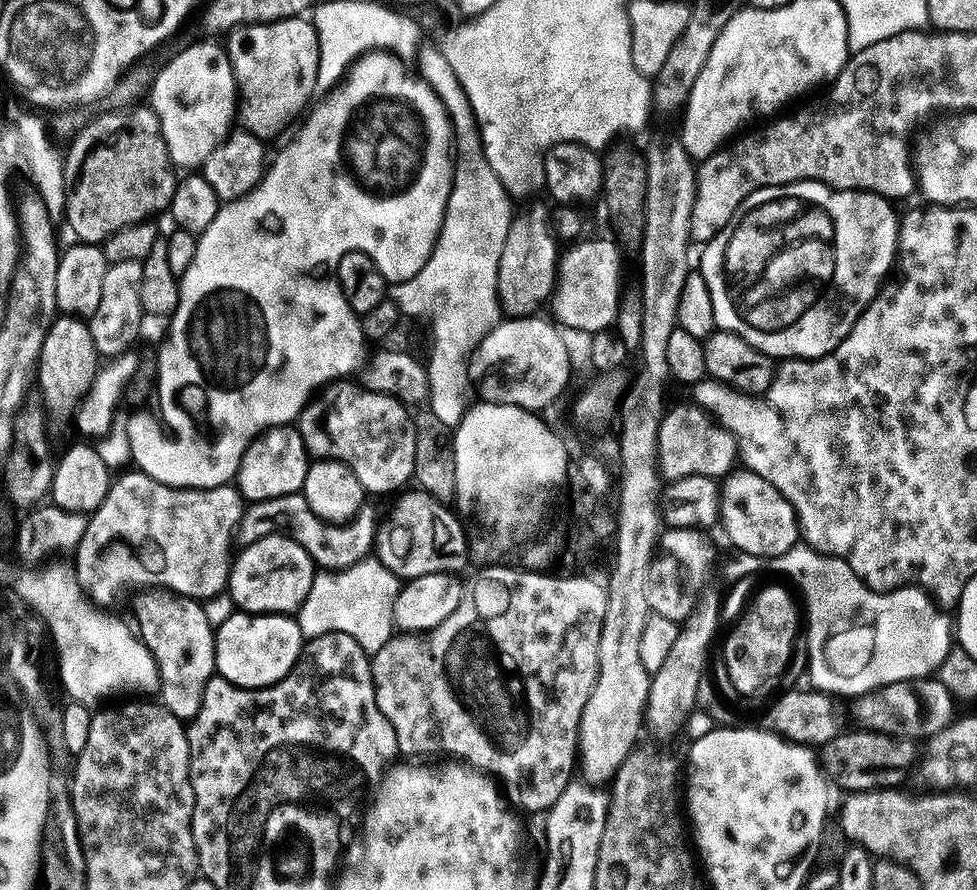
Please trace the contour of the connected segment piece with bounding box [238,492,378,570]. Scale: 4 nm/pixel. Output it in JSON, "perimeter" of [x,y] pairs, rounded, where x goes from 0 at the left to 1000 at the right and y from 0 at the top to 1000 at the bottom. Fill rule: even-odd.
{"perimeter":[[[307,553],[293,555],[289,560],[263,562],[255,565],[250,572],[250,581],[246,584],[244,607],[253,613],[273,602],[290,600],[300,607],[317,622],[320,634],[328,640],[349,640],[362,636],[367,629],[382,619],[387,597],[387,582],[379,569],[369,566],[359,584],[351,589],[341,589],[321,578]]]}

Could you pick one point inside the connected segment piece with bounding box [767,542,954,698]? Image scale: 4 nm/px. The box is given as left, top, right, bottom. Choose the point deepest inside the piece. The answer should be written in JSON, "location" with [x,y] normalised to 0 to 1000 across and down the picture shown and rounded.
{"location":[879,719]}

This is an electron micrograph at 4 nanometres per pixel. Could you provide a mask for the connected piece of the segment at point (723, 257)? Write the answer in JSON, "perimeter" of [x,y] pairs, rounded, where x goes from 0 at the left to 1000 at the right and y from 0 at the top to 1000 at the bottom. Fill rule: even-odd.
{"perimeter":[[[818,202],[812,207],[801,207],[800,209],[788,209],[787,211],[777,211],[772,213],[755,231],[751,245],[747,245],[745,256],[735,258],[731,267],[720,275],[716,288],[714,303],[721,310],[723,321],[727,326],[727,339],[731,344],[731,357],[733,367],[738,373],[750,373],[755,375],[768,389],[772,389],[777,396],[791,402],[814,402],[817,404],[835,404],[838,400],[850,398],[866,375],[874,366],[876,356],[881,355],[885,348],[893,343],[894,337],[902,331],[901,318],[909,310],[909,304],[914,304],[919,292],[919,275],[921,273],[921,247],[919,238],[915,235],[914,226],[908,220],[900,220],[898,216],[882,216],[879,213],[861,213],[859,211],[846,211],[844,207],[839,207],[836,202]]]}

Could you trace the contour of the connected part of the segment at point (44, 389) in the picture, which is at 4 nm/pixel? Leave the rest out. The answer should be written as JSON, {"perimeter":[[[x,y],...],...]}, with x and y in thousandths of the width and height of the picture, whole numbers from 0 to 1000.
{"perimeter":[[[58,354],[43,384],[39,410],[39,436],[53,458],[73,464],[79,452],[92,438],[100,417],[100,397],[89,363],[81,355]]]}

